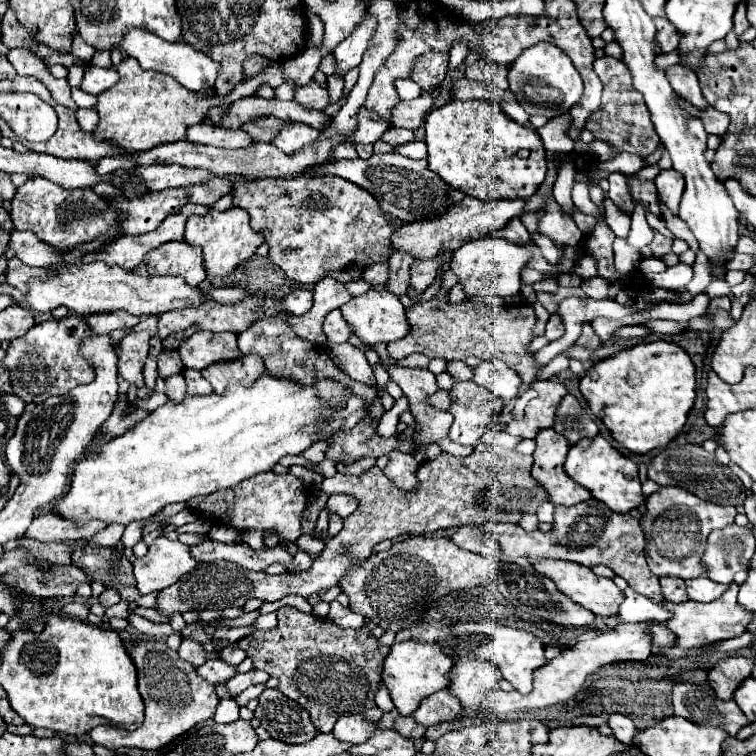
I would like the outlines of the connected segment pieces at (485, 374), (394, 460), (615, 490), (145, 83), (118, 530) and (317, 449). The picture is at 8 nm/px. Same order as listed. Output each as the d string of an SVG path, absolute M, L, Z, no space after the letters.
M490 360L480 362L480 366L474 368L474 378L478 386L488 388L492 394L496 394L502 400L512 400L518 396L522 378L508 368L502 360Z
M400 450L390 452L390 462L384 468L384 474L400 488L406 492L416 492L420 482L418 482L418 462L412 460L410 454L404 454Z
M600 434L596 438L586 438L586 440L580 440L578 444L574 444L568 452L564 470L572 480L576 480L580 486L588 488L596 500L604 502L614 512L626 514L628 510L638 508L646 502L646 498L642 494L642 482L638 478L638 464L634 460L630 460L628 456L624 456L620 450L616 450Z
M134 58L122 60L116 72L120 74L120 80L110 90L98 94L96 112L100 122L94 130L94 138L114 140L132 152L182 140L188 126L202 122L207 111L221 103L217 96L200 98L196 92L182 88L182 84L168 74L142 70Z
M110 524L108 528L104 528L102 532L98 532L90 542L98 544L98 546L116 546L120 542L124 526L122 524Z
M320 440L312 444L310 448L306 449L300 455L302 455L303 457L305 457L313 463L319 463L324 460L325 451L327 447L328 444L324 440Z

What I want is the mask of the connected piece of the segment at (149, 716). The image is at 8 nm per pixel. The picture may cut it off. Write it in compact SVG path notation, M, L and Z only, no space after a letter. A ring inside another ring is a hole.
M138 640L130 650L130 658L138 672L138 692L144 698L146 718L134 732L126 732L108 724L96 726L88 734L92 742L112 750L124 746L140 750L160 750L176 736L190 730L194 724L214 718L216 706L220 702L216 690L208 684L208 680L198 676L196 668L190 662L180 660L178 652L170 650L164 640Z

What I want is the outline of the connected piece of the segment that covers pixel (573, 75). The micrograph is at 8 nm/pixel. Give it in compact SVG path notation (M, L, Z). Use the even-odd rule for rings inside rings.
M552 42L536 44L522 52L508 72L508 84L516 100L528 114L542 114L548 120L566 114L582 96L582 78L572 60Z

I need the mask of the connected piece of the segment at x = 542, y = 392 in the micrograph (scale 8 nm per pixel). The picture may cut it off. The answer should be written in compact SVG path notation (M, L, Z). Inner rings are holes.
M536 380L532 388L538 392L538 398L528 402L522 420L512 422L514 402L510 402L498 414L498 420L494 420L494 424L498 426L506 424L506 432L522 436L522 438L536 438L536 434L542 428L550 428L556 422L556 408L560 406L568 390L562 382L554 382L554 380Z

